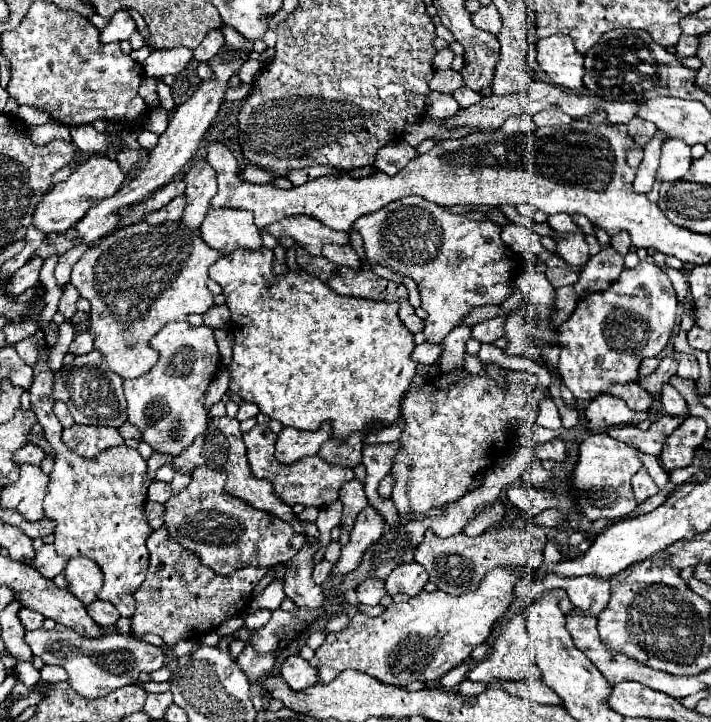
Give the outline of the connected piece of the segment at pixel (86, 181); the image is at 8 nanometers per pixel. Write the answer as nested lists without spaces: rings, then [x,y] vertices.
[[[93,154],[89,160],[79,164],[65,182],[55,184],[49,190],[49,194],[43,196],[43,200],[37,204],[37,208],[33,212],[33,226],[43,234],[65,232],[67,228],[71,228],[73,224],[77,224],[81,220],[81,216],[87,212],[87,208],[95,200],[113,196],[121,188],[123,180],[125,180],[125,174],[121,172],[121,168],[115,160],[109,160],[107,156],[101,156],[101,154]]]

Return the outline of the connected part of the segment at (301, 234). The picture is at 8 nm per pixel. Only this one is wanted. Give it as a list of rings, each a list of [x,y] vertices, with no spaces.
[[[289,216],[285,220],[279,220],[275,224],[265,226],[265,230],[279,238],[293,238],[299,248],[307,250],[311,256],[321,254],[323,242],[333,242],[333,244],[349,244],[349,234],[347,232],[337,232],[331,228],[325,228],[317,218],[311,216]]]

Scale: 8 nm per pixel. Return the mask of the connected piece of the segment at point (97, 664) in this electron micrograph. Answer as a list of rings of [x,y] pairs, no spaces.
[[[57,624],[53,630],[33,630],[25,634],[25,642],[31,652],[39,656],[45,664],[61,666],[69,676],[69,686],[83,698],[95,700],[107,696],[109,692],[129,686],[139,678],[141,672],[155,672],[163,666],[165,654],[159,646],[143,642],[135,636],[123,634],[103,634],[99,638],[79,636],[75,630]]]

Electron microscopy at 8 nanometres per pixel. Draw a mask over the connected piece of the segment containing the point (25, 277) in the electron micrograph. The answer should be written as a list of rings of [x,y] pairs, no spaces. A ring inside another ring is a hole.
[[[33,258],[33,260],[27,262],[23,268],[19,268],[19,270],[11,276],[11,282],[7,284],[7,294],[19,296],[19,294],[23,294],[27,288],[37,286],[37,284],[39,284],[41,264],[43,264],[41,258]]]

